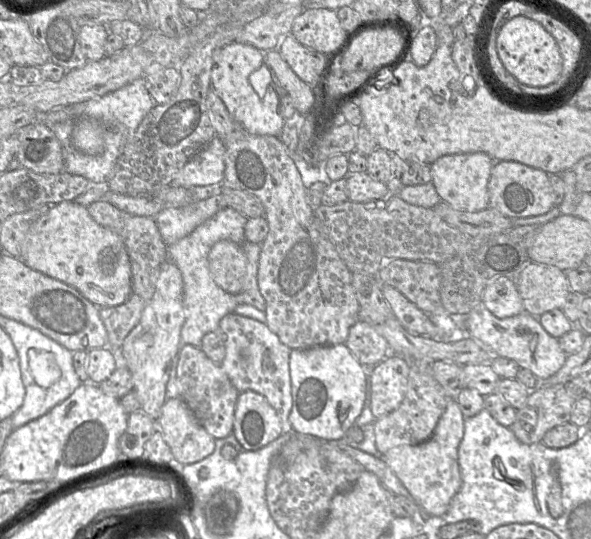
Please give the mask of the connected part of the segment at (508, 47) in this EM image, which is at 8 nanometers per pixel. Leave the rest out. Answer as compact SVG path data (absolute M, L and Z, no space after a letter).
M516 16L500 28L495 47L509 75L524 86L547 86L557 81L562 72L562 57L555 39L540 23L524 16Z

